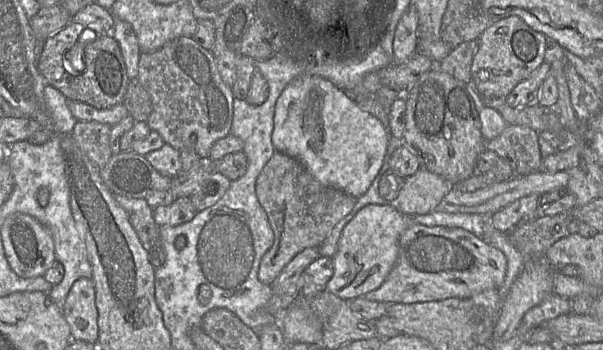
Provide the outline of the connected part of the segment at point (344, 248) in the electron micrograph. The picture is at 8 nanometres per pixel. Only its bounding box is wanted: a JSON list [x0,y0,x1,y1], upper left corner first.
[326,205,409,302]

